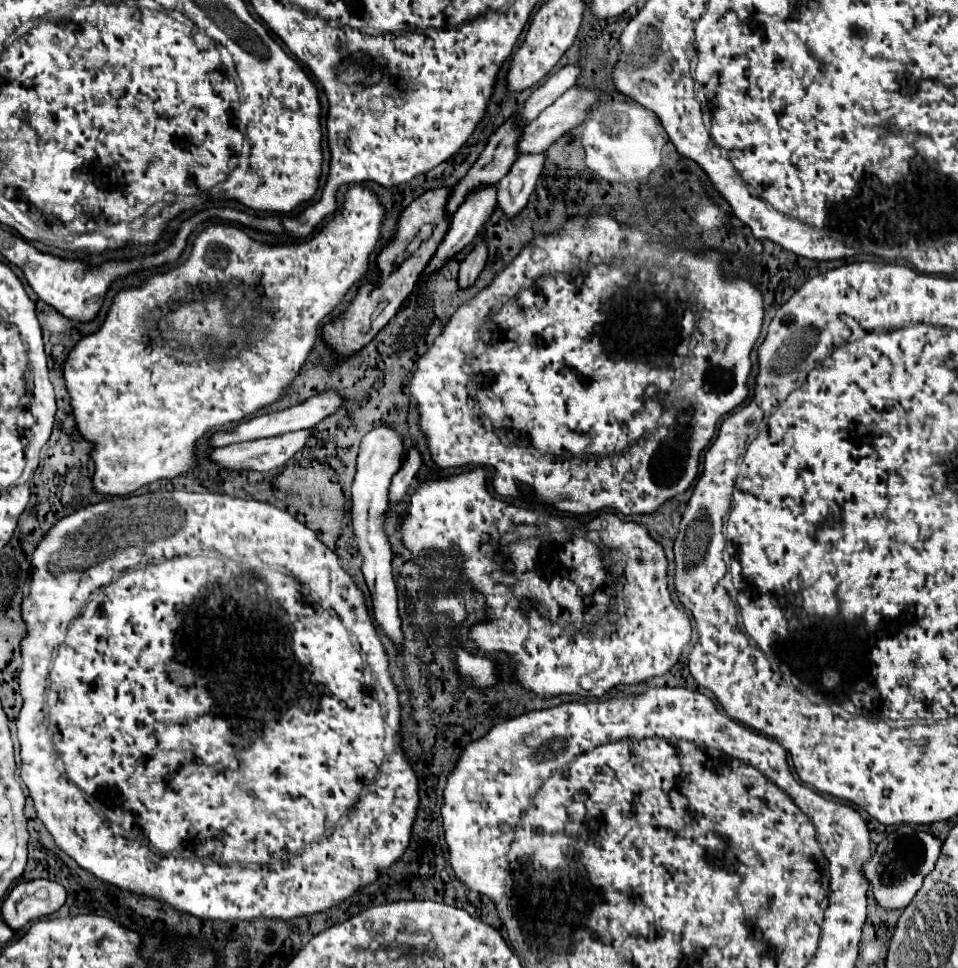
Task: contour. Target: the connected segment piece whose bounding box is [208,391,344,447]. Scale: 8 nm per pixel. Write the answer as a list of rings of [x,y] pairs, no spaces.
[[[326,391],[322,395],[318,393],[312,399],[300,403],[296,407],[290,407],[290,409],[284,409],[284,411],[278,411],[278,413],[268,413],[268,415],[262,415],[262,417],[254,417],[254,419],[242,421],[232,431],[216,431],[216,433],[212,433],[212,437],[210,437],[208,443],[210,443],[210,447],[226,447],[226,445],[232,445],[232,443],[252,441],[252,439],[260,439],[260,437],[276,437],[276,435],[290,433],[290,431],[296,431],[296,429],[310,429],[316,423],[320,423],[324,417],[332,415],[342,403],[344,403],[344,397],[340,397],[334,391]]]

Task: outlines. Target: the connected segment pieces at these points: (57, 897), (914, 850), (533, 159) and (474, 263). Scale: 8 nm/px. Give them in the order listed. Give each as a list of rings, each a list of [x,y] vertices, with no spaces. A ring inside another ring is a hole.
[[[46,879],[22,881],[14,885],[2,903],[2,921],[14,931],[22,929],[26,923],[42,919],[58,911],[66,901],[66,891],[62,885]]]
[[[910,825],[896,827],[876,849],[874,857],[864,865],[864,873],[868,881],[874,885],[874,897],[886,911],[904,909],[912,897],[922,887],[924,877],[934,869],[936,859],[940,855],[940,839],[918,831]]]
[[[520,155],[508,175],[496,185],[496,207],[506,219],[512,219],[526,207],[528,197],[542,173],[544,159],[544,155]]]
[[[480,233],[480,239],[474,243],[472,251],[460,263],[460,277],[458,277],[460,287],[468,287],[476,281],[476,277],[484,269],[486,257],[488,257],[488,247],[484,247],[484,233]]]

